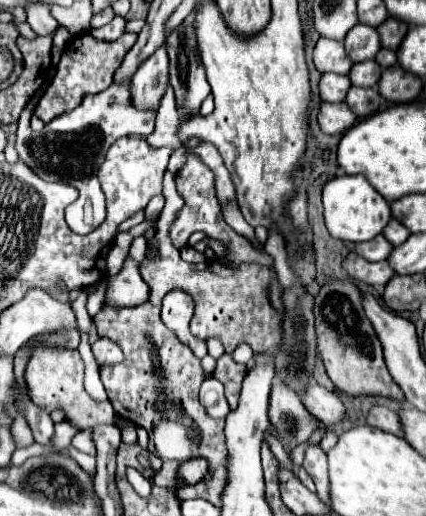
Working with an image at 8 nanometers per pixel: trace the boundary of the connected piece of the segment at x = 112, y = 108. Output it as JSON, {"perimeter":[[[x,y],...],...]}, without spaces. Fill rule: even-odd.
{"perimeter":[[[112,84],[108,90],[100,92],[100,94],[90,94],[82,100],[82,104],[78,108],[74,108],[72,112],[66,112],[58,118],[54,118],[52,122],[48,122],[40,132],[30,130],[28,138],[18,138],[18,130],[16,130],[16,152],[18,158],[32,168],[34,174],[70,174],[70,184],[74,184],[78,188],[78,199],[70,204],[65,210],[65,219],[73,232],[84,235],[92,232],[98,224],[106,218],[106,206],[104,206],[104,194],[100,190],[100,182],[96,178],[96,172],[100,168],[100,164],[106,158],[108,148],[122,136],[150,136],[154,132],[154,112],[142,112],[136,110],[130,102],[130,84]]]}

